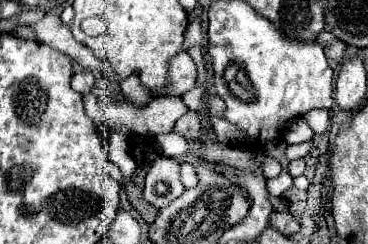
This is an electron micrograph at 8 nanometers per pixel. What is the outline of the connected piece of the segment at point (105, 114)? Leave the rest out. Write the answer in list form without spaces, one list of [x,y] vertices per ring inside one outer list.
[[[83,94],[83,106],[85,106],[85,114],[93,120],[93,124],[97,128],[101,128],[105,122],[111,126],[107,128],[113,128],[113,130],[119,130],[123,134],[139,134],[139,136],[155,136],[155,134],[167,134],[173,130],[173,124],[177,122],[177,118],[181,118],[185,112],[187,112],[187,106],[183,104],[183,100],[179,96],[157,96],[153,98],[145,108],[135,108],[127,102],[113,102],[111,108],[101,108],[95,94]]]

